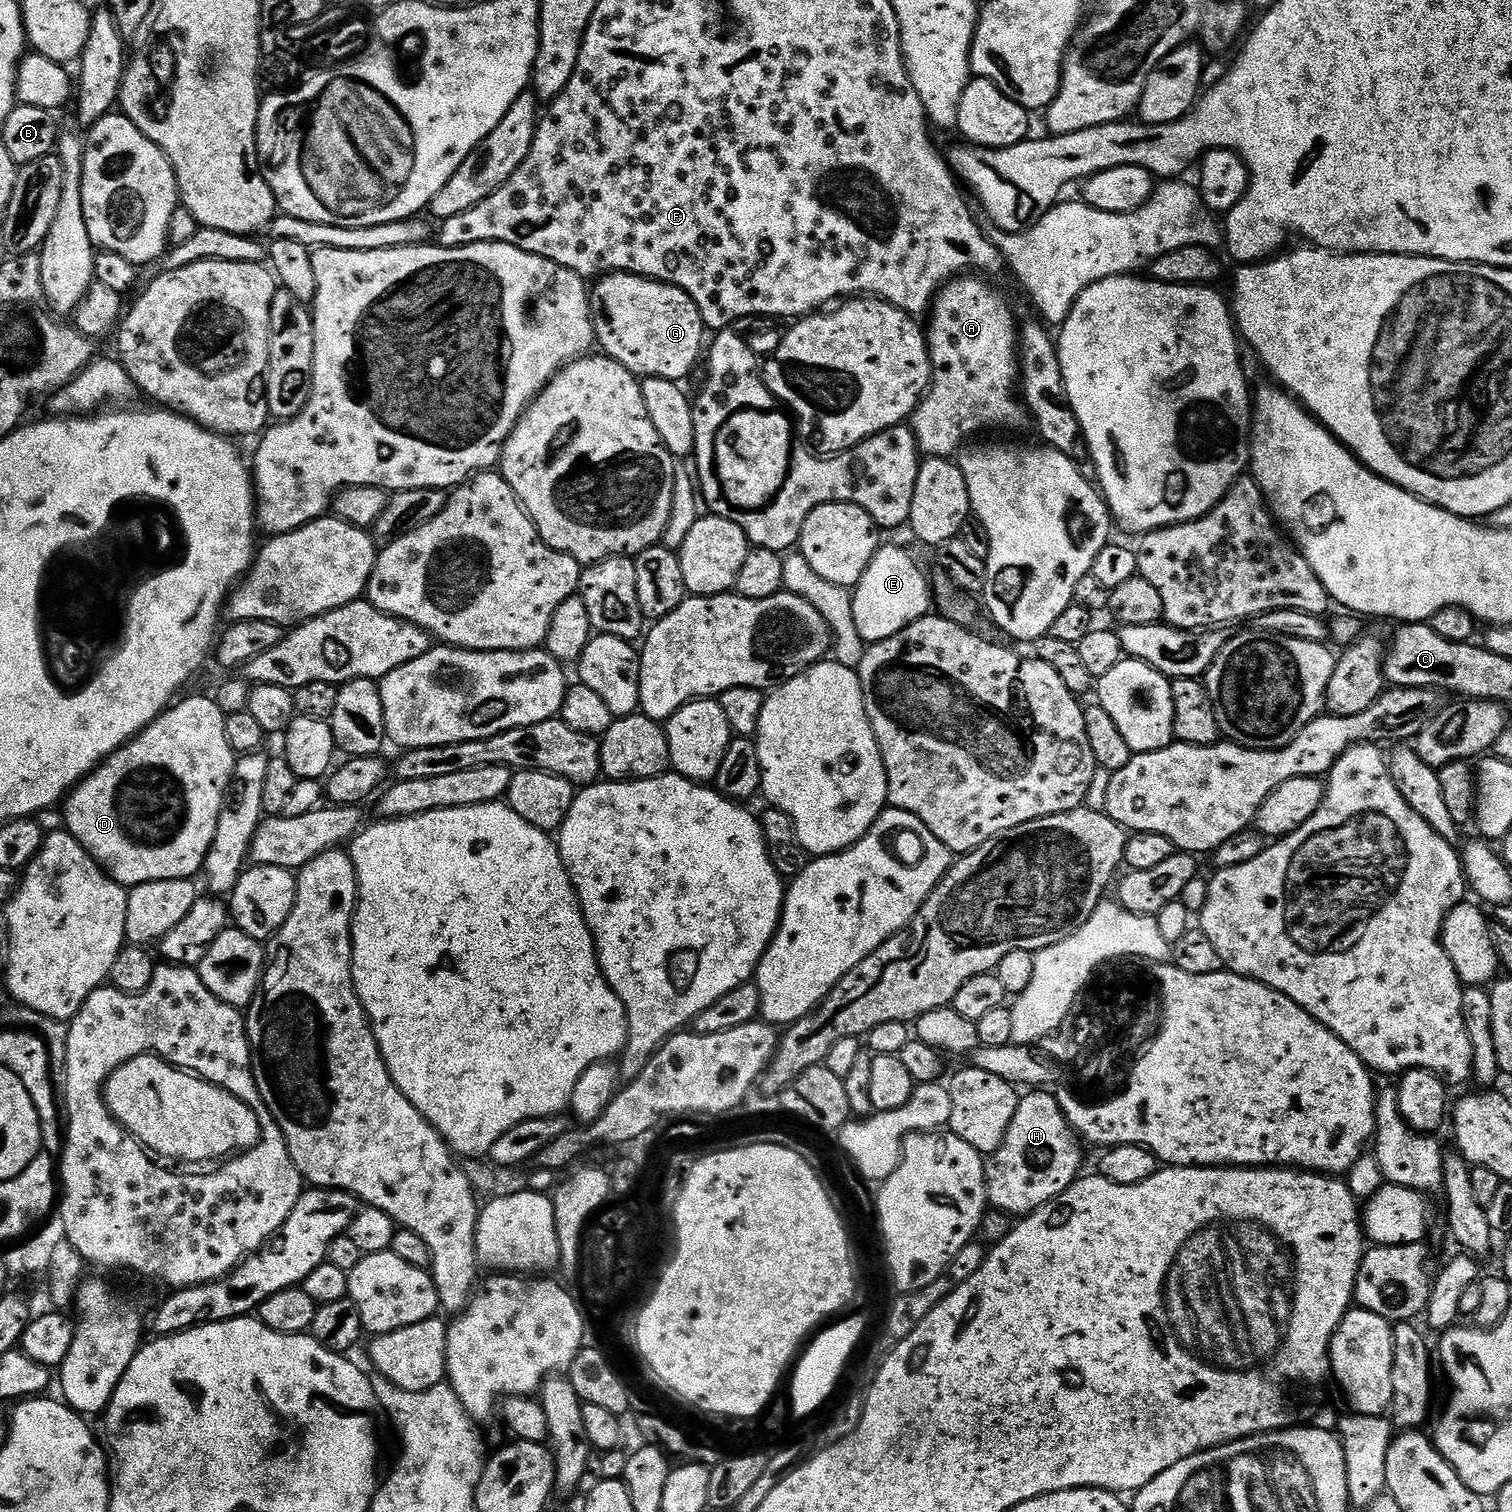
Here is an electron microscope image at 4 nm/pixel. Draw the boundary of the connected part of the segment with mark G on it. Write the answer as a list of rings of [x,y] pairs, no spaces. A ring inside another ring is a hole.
[[[614,272],[603,278],[597,279],[595,283],[591,285],[588,294],[588,305],[590,306],[590,314],[592,315],[592,321],[594,322],[596,342],[599,351],[603,353],[603,355],[609,356],[614,362],[626,366],[626,370],[630,370],[637,378],[643,378],[644,380],[664,378],[666,380],[684,382],[684,379],[695,370],[696,363],[698,363],[699,360],[701,363],[702,353],[706,348],[706,336],[704,340],[704,335],[706,335],[704,319],[698,310],[698,306],[690,298],[690,294],[686,294],[681,288],[676,288],[673,284],[664,284],[661,280],[650,280],[647,276],[635,276],[629,272]]]

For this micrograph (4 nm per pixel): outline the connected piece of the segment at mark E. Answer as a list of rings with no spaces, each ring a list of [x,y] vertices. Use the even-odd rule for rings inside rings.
[[[887,544],[876,549],[870,566],[866,566],[866,574],[862,574],[852,592],[854,626],[858,626],[858,634],[865,645],[877,644],[898,634],[906,626],[929,615],[934,608],[934,588],[930,576],[928,580],[919,562],[906,549]]]

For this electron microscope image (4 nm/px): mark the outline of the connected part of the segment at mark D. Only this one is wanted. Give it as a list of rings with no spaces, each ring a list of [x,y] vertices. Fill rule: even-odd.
[[[188,696],[184,701],[173,703],[155,722],[145,728],[139,736],[124,744],[113,756],[108,756],[100,767],[96,768],[85,780],[68,794],[63,801],[64,824],[63,827],[75,838],[79,844],[98,861],[101,868],[112,877],[113,880],[125,886],[135,886],[154,882],[155,880],[187,880],[195,877],[204,867],[204,859],[214,842],[214,830],[218,826],[218,814],[222,810],[224,796],[228,792],[228,783],[232,772],[236,768],[237,753],[232,751],[230,742],[226,742],[226,722],[224,711],[216,705],[215,699],[208,696]]]

